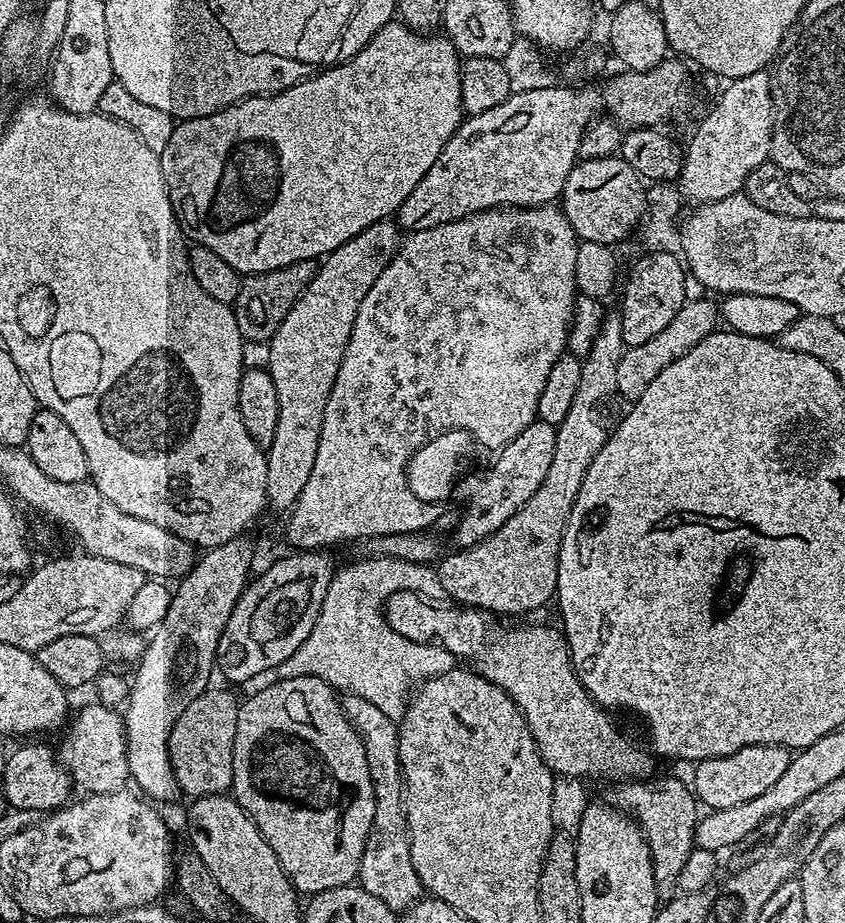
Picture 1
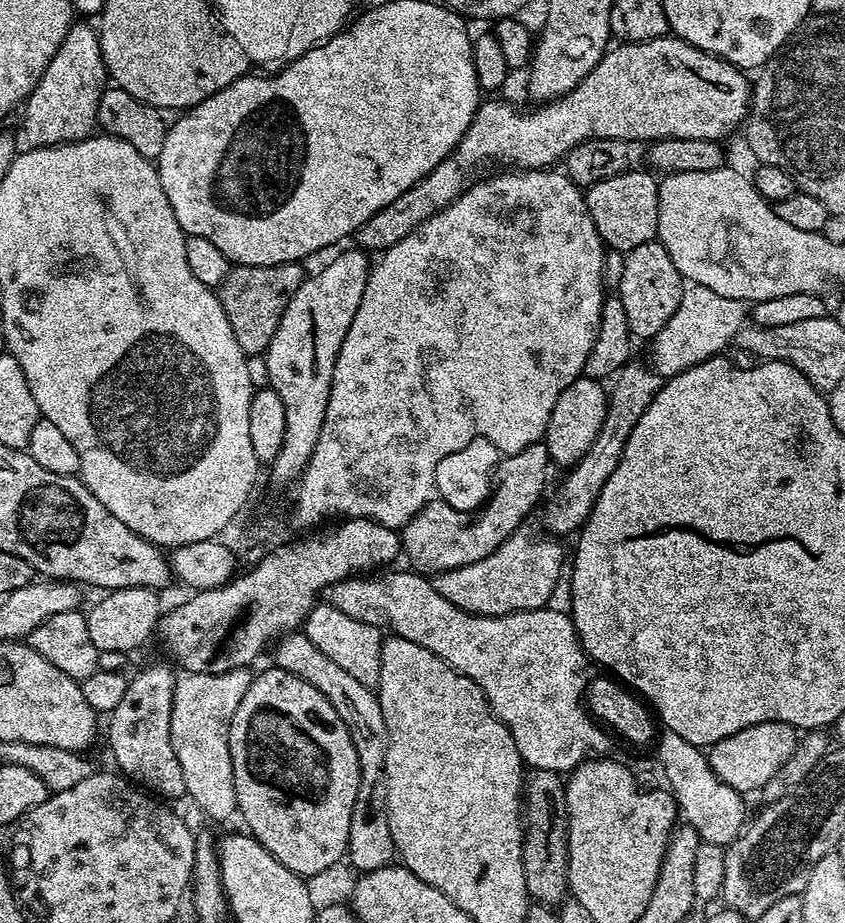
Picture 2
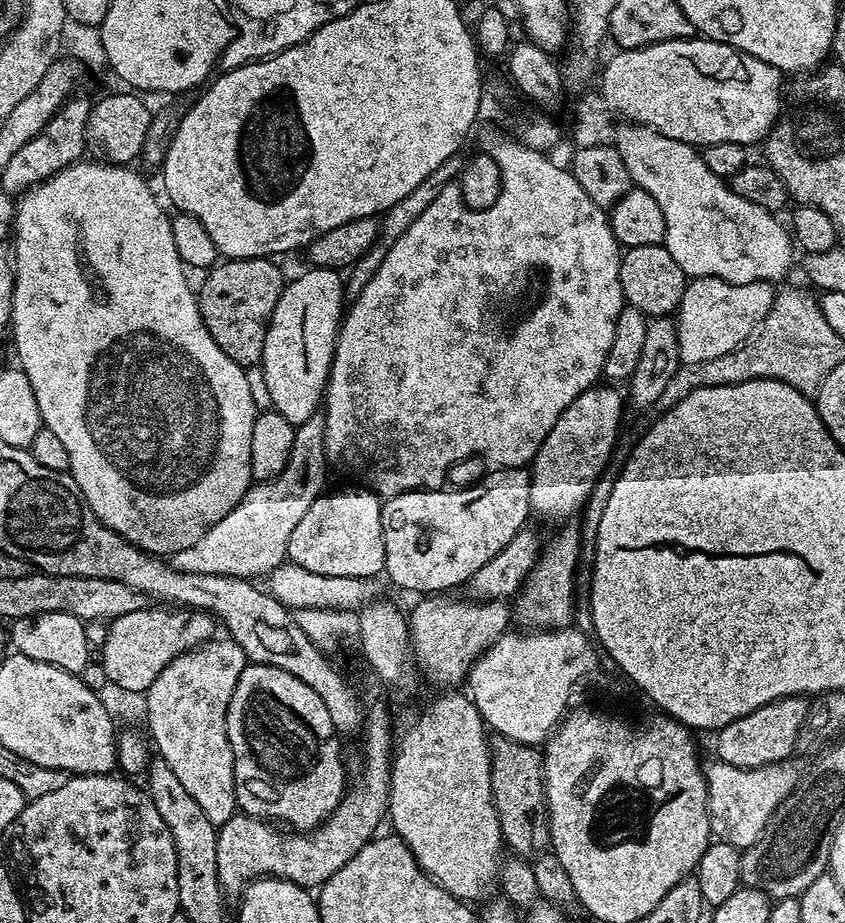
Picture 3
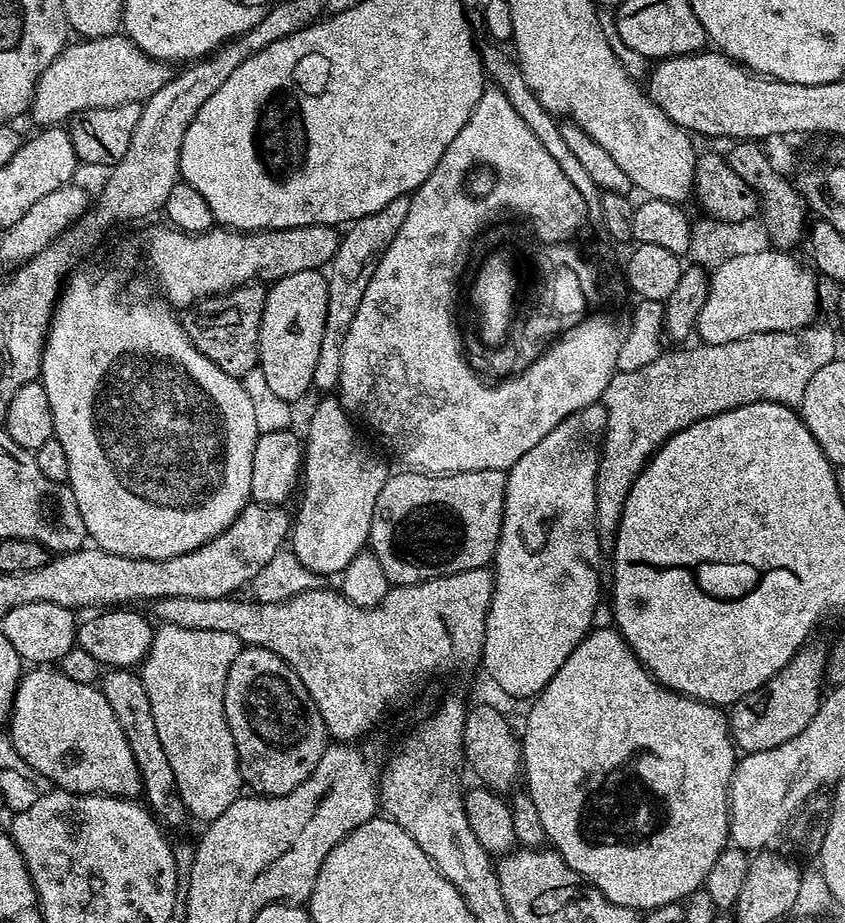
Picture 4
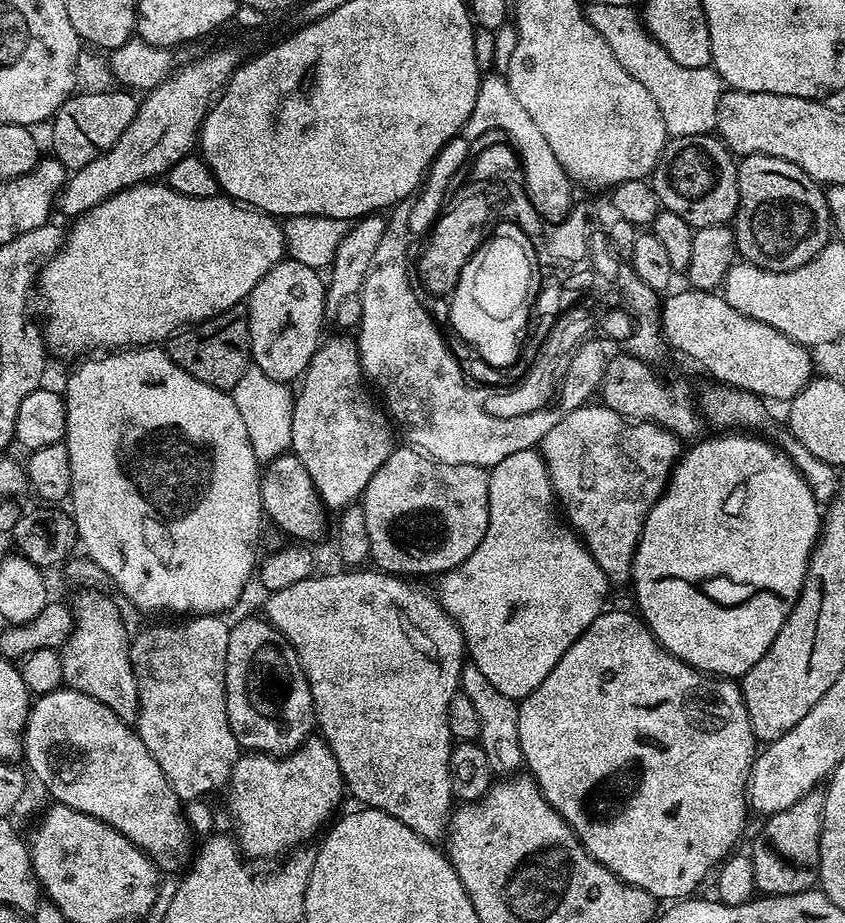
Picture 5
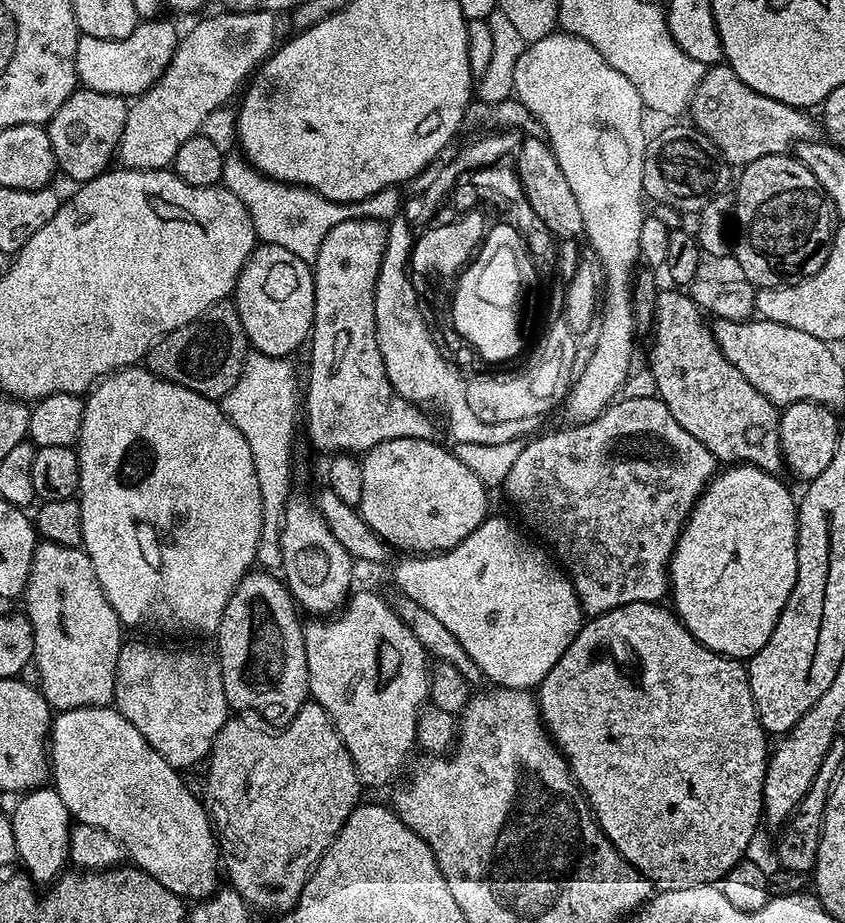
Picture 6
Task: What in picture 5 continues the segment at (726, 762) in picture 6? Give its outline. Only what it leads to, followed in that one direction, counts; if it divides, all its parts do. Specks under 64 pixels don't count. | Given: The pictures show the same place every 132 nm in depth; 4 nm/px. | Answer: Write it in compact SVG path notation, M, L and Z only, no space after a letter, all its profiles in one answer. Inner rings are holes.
M635 611L601 612L598 618L594 618L594 622L590 622L578 642L574 642L574 646L570 646L570 650L558 658L558 666L546 674L543 682L526 699L519 701L518 742L524 755L523 763L526 768L528 764L527 771L539 786L541 794L576 832L584 849L622 882L646 890L660 902L675 902L691 897L695 893L692 891L708 875L709 879L717 865L735 849L732 847L739 842L744 832L744 823L750 817L748 776L758 752L758 741L748 721L739 683L732 678L717 678L699 672L697 668L691 668L689 664L674 658L674 654L670 654L654 638L654 634Z

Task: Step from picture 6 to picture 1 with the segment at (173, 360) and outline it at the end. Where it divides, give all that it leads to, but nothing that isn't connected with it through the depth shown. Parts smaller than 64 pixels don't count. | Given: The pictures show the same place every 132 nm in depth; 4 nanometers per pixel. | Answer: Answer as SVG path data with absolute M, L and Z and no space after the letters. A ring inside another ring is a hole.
M315 260L294 262L290 266L282 266L269 272L254 272L245 275L240 281L238 298L234 305L238 330L245 340L271 341L272 335L282 326L282 318L290 314L294 302L314 282L314 274L318 267Z

